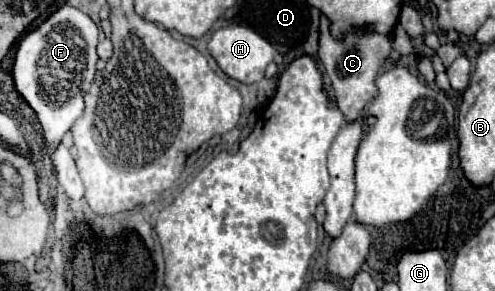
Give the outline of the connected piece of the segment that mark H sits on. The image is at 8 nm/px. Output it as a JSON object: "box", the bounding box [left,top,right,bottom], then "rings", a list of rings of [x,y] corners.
{"box":[207,24,275,84],"rings":[[[243,24],[219,28],[207,42],[207,50],[227,76],[231,76],[233,80],[239,80],[243,84],[253,84],[253,82],[263,80],[265,68],[273,60],[273,54],[275,54],[273,46],[263,36],[259,36],[255,30],[251,30],[249,26],[243,26]]]}

